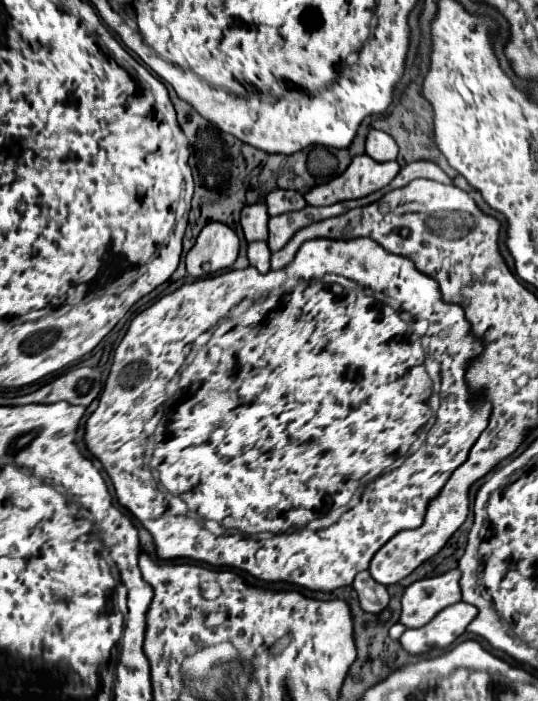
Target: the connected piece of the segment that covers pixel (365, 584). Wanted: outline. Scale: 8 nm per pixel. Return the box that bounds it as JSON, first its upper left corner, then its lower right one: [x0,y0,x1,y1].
[353,571,389,615]

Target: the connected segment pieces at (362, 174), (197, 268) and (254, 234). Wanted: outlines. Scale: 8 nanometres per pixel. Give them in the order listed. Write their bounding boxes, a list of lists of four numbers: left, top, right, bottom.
[[303,155,399,207],[186,223,239,277],[241,203,269,243]]

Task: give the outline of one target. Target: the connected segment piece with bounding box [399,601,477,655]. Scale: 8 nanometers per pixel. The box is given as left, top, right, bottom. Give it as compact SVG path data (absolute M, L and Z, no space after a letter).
M459 601L439 611L431 623L417 629L407 629L399 641L403 649L413 655L425 653L433 647L445 649L467 629L467 625L475 617L477 617L477 609L465 601Z

